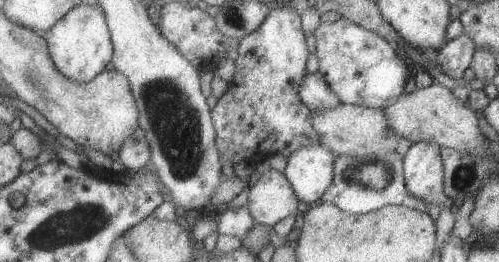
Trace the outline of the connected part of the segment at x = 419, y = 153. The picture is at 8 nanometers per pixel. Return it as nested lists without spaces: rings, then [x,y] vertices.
[[[416,142],[404,154],[404,181],[407,192],[427,204],[446,206],[448,209],[453,201],[444,191],[444,164],[441,156],[441,147],[432,142]]]

